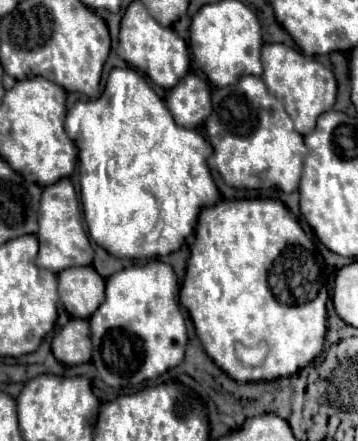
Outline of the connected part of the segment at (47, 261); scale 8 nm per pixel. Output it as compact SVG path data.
M61 178L59 182L43 188L37 224L39 224L37 266L47 268L47 270L57 274L65 268L89 266L93 262L93 248L89 244L89 236L85 234L83 218L81 218L81 210L79 210L79 200L77 200L75 188L73 188L69 178Z

